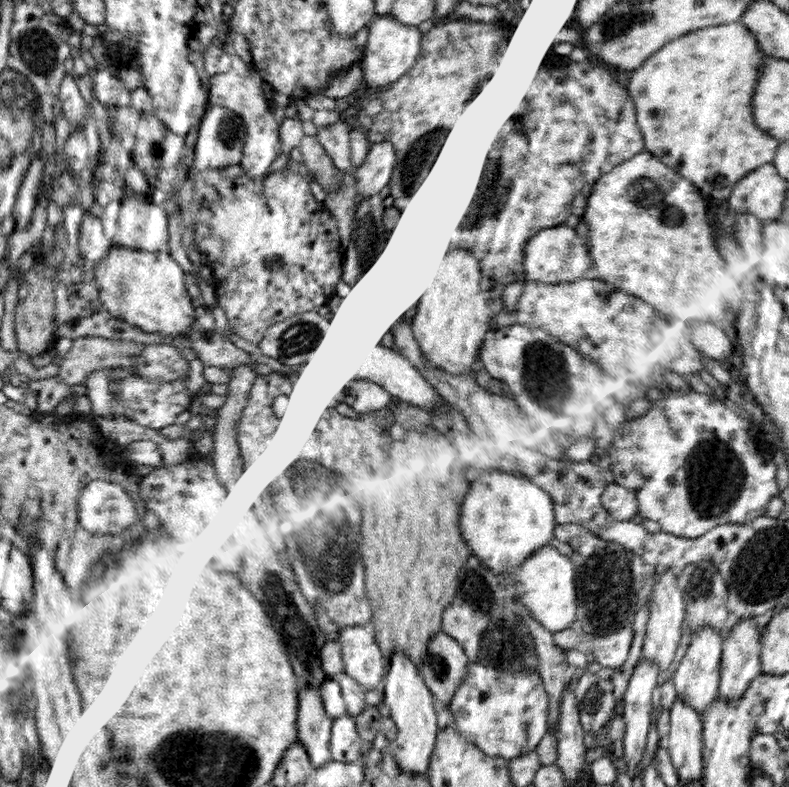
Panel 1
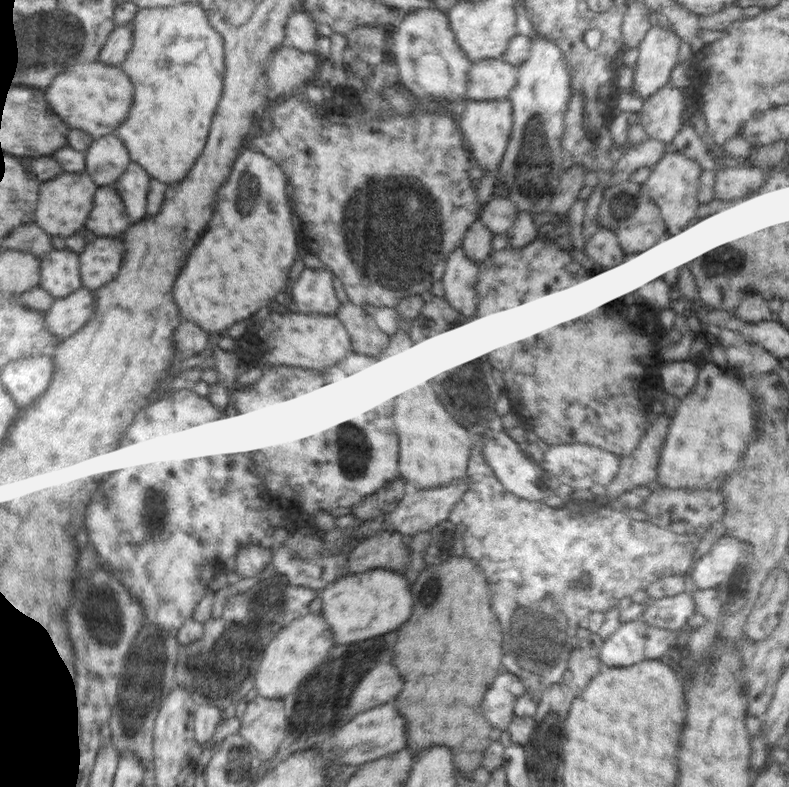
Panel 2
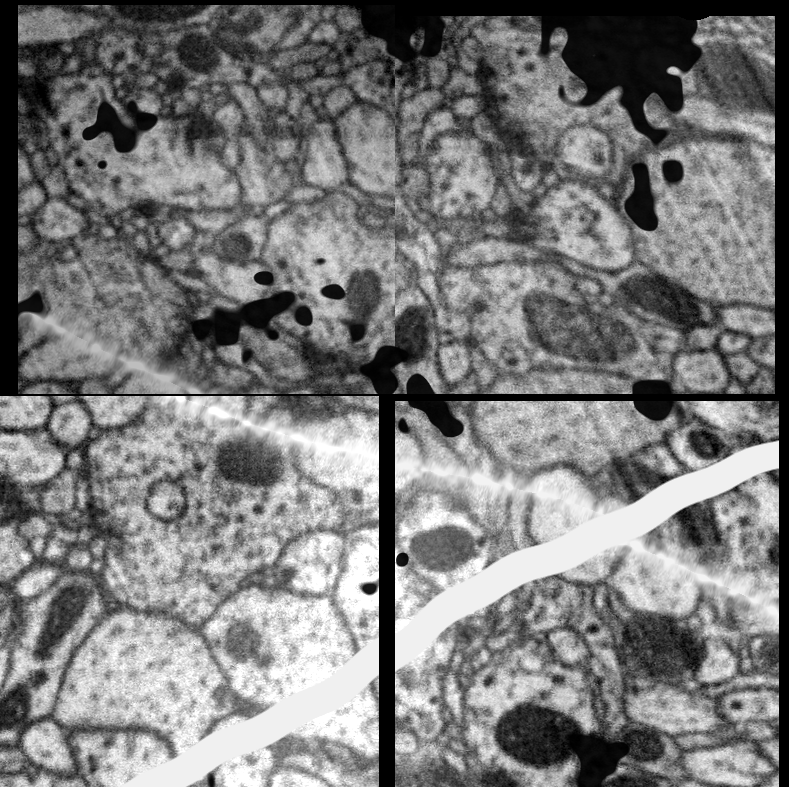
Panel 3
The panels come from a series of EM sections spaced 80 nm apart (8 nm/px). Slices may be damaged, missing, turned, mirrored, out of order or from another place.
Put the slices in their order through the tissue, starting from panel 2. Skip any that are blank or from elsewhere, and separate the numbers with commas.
2, 1, 3

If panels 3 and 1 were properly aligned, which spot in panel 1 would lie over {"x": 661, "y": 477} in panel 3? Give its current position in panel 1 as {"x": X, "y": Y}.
{"x": 471, "y": 619}

